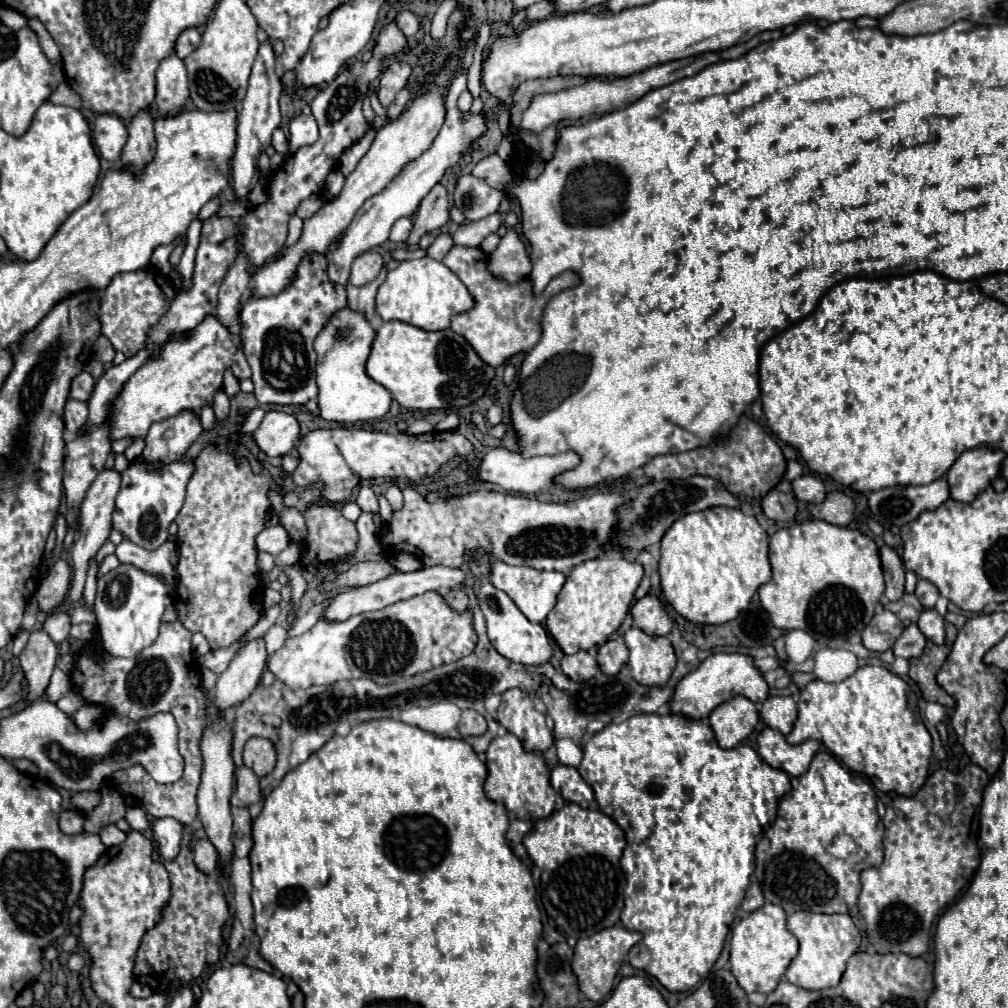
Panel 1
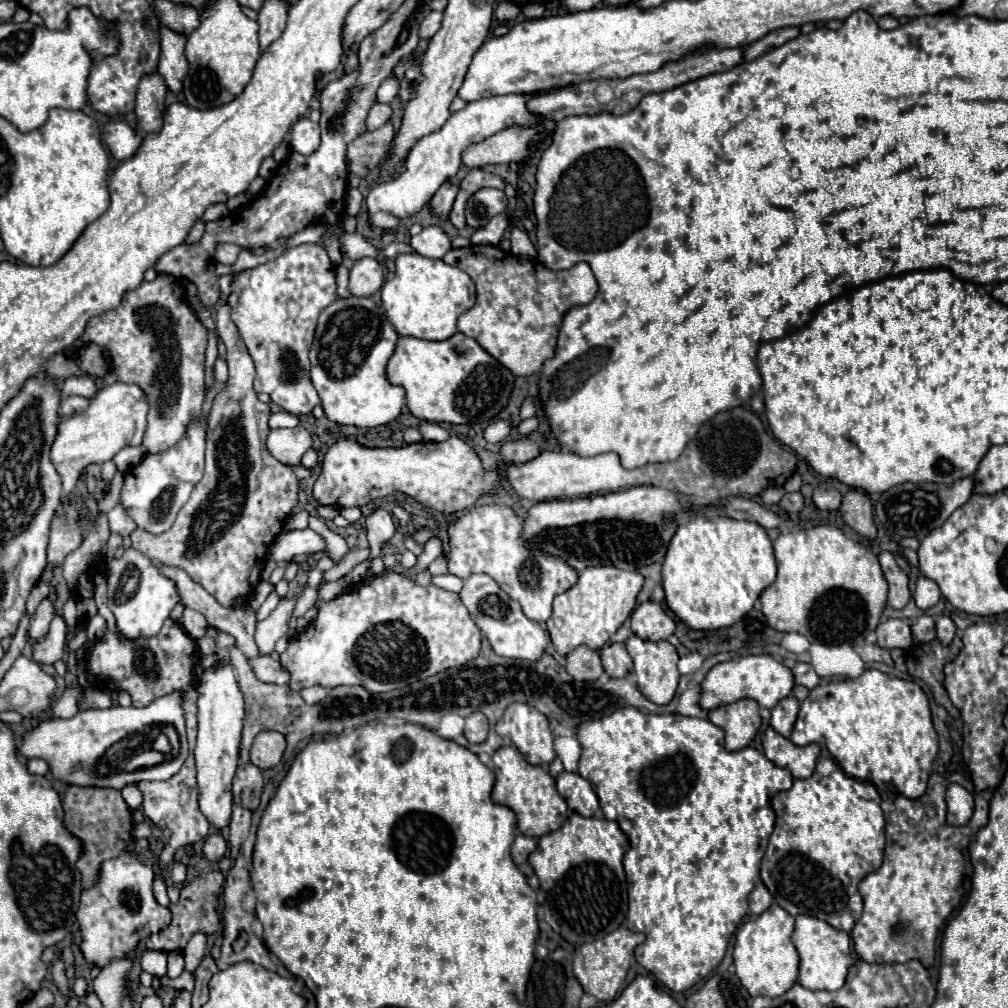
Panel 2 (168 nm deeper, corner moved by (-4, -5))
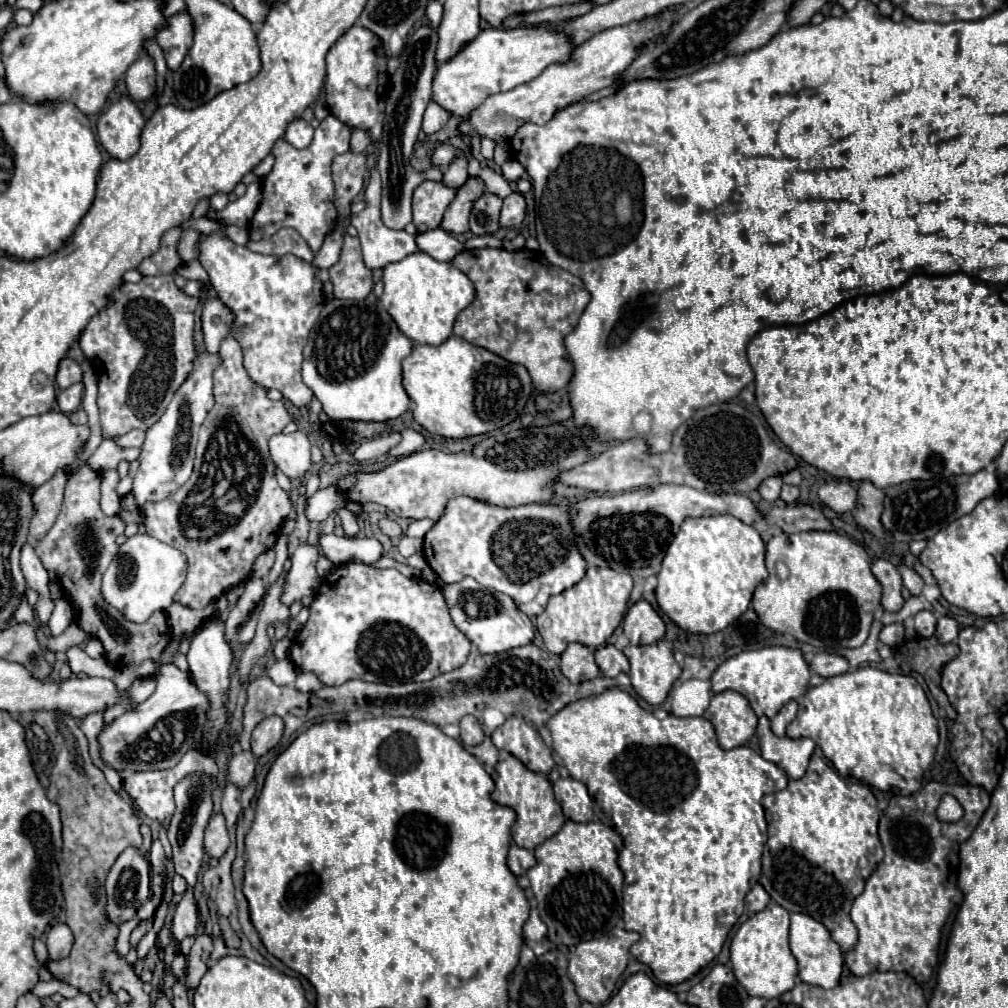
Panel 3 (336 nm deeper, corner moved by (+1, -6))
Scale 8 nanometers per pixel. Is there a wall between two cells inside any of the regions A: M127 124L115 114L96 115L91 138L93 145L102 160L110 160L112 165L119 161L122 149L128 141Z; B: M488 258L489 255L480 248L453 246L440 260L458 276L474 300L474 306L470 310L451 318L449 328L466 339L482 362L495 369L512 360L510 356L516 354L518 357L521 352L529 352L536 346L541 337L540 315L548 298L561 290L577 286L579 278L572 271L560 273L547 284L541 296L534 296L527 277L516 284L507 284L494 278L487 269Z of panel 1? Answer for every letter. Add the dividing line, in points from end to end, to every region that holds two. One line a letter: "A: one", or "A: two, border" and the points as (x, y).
A: one
B: one

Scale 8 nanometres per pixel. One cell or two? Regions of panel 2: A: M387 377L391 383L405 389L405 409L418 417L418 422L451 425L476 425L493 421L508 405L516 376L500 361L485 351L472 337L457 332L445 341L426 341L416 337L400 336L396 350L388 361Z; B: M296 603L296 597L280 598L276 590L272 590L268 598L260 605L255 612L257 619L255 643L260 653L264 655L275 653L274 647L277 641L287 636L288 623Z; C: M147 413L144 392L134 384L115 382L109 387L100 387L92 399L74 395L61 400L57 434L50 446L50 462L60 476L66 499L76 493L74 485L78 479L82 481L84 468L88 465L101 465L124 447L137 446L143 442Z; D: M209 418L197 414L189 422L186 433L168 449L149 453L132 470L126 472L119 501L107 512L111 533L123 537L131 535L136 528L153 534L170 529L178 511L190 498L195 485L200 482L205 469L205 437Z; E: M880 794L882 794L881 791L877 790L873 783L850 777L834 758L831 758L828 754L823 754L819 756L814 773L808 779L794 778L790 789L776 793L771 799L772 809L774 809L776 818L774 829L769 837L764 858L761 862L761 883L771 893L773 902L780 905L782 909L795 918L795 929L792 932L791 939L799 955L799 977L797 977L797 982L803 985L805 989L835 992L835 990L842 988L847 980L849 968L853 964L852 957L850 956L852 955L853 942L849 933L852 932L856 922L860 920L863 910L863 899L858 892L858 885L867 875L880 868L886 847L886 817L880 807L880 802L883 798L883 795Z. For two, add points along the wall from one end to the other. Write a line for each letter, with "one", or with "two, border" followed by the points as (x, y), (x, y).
A: one
B: two, border (280, 598), (274, 608), (261, 620), (257, 621)
C: two, border (89, 400), (84, 410), (69, 416), (59, 416)
D: two, border (120, 499), (123, 509), (136, 523), (137, 527)
E: two, border (794, 917), (797, 914), (811, 914), (848, 934)

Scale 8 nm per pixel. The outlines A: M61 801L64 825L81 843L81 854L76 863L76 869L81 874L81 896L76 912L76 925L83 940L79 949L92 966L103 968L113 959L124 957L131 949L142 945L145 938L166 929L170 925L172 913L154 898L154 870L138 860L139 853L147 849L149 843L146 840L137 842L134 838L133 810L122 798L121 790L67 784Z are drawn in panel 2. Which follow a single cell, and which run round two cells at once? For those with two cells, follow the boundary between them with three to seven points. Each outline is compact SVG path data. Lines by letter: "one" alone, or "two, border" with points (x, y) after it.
A: two, border (137, 842), (131, 852), (108, 858), (99, 868), (97, 881), (81, 890)

